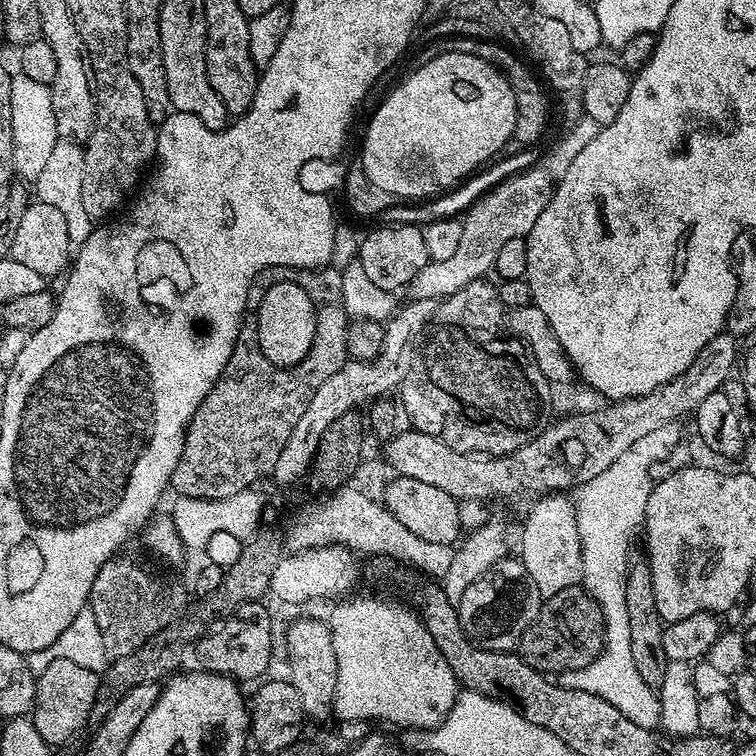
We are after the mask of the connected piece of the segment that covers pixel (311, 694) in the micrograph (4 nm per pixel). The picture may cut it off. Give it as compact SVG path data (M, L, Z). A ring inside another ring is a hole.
M296 620L288 628L288 664L292 667L292 685L300 691L305 717L324 720L334 712L338 658L332 630L320 620Z

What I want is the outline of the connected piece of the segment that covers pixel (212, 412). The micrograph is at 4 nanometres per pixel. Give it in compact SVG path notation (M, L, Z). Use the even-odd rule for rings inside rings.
M327 307L325 310L333 316L332 321L322 322L320 340L313 340L312 350L292 368L279 368L276 365L268 368L270 361L264 364L244 364L240 356L234 356L236 360L230 358L230 362L226 362L224 373L220 375L210 394L206 394L194 418L188 423L182 458L174 470L170 485L177 497L189 496L203 500L230 498L239 492L249 491L263 476L271 477L275 473L278 458L281 457L286 442L290 442L290 434L294 434L298 418L306 414L310 398L314 398L318 386L322 386L322 382L326 382L330 374L338 374L338 370L342 370L342 366L350 359L346 350L346 334L350 323L348 313L344 307Z

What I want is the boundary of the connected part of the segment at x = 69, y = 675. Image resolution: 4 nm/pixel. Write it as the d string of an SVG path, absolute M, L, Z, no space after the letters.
M59 660L58 662L50 662L50 666L46 666L46 670L39 672L36 678L36 704L32 707L30 713L30 719L34 722L34 726L38 730L38 734L42 734L42 738L50 745L59 746L59 744L64 744L67 740L72 740L80 731L84 728L84 723L92 716L92 711L96 708L96 695L99 694L101 688L102 692L102 680L99 675L90 670L86 670L86 666L78 666L78 662L66 662L65 660Z

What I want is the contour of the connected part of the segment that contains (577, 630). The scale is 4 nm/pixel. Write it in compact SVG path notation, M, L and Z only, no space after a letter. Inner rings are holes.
M577 586L561 590L541 603L540 613L522 634L518 655L534 670L545 674L559 674L590 666L590 662L600 656L603 648L602 610L583 587Z

